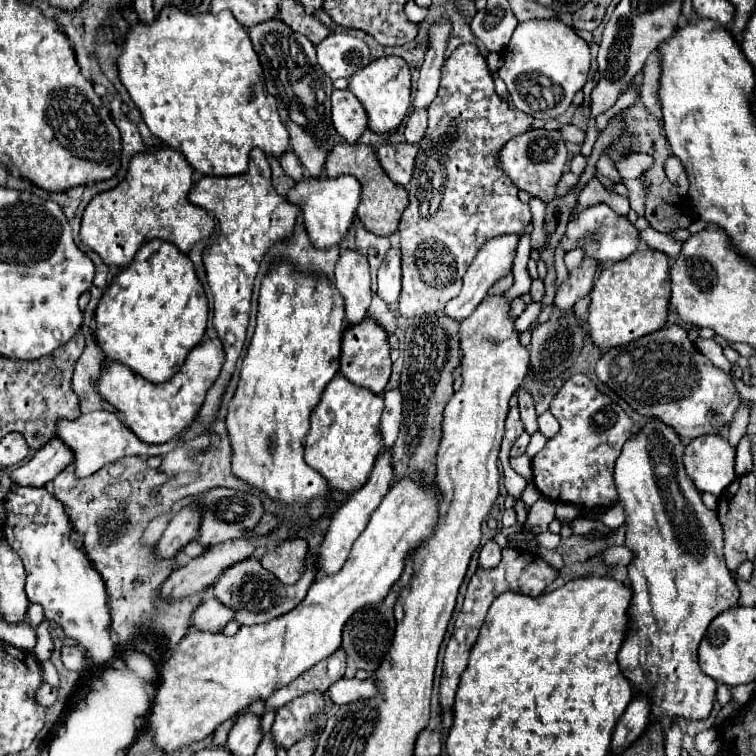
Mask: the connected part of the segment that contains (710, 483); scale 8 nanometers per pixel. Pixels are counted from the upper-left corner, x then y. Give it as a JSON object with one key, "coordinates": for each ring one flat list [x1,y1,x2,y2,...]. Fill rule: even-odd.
{"coordinates":[[708,434,686,444,684,466,700,492,720,496,736,478,734,456,726,438]]}

